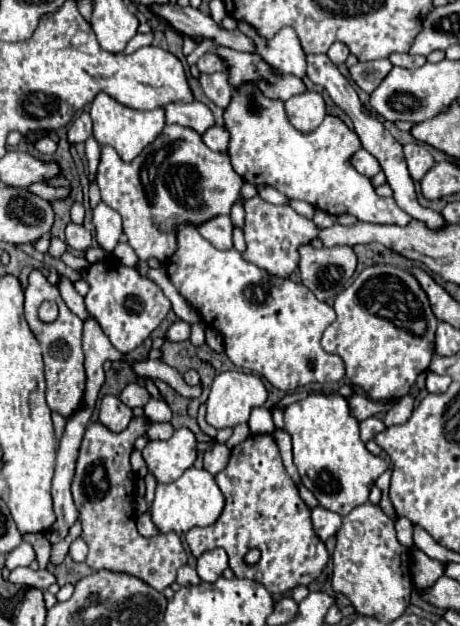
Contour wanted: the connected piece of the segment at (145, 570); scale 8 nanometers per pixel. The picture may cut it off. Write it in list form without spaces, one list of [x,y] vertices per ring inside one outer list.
[[[142,414],[140,418],[132,418],[128,428],[122,432],[112,432],[100,422],[92,422],[84,434],[82,446],[80,446],[80,456],[76,462],[76,476],[72,480],[72,496],[76,506],[82,512],[82,538],[88,544],[88,558],[86,564],[94,570],[112,570],[112,572],[126,572],[132,574],[158,592],[162,592],[166,586],[170,586],[176,580],[176,570],[186,564],[186,552],[182,548],[182,542],[176,532],[167,534],[159,533],[152,538],[146,538],[138,534],[136,530],[136,518],[132,510],[132,492],[134,492],[134,472],[130,468],[130,454],[134,450],[134,442],[138,436],[146,434],[150,428],[150,420]]]

